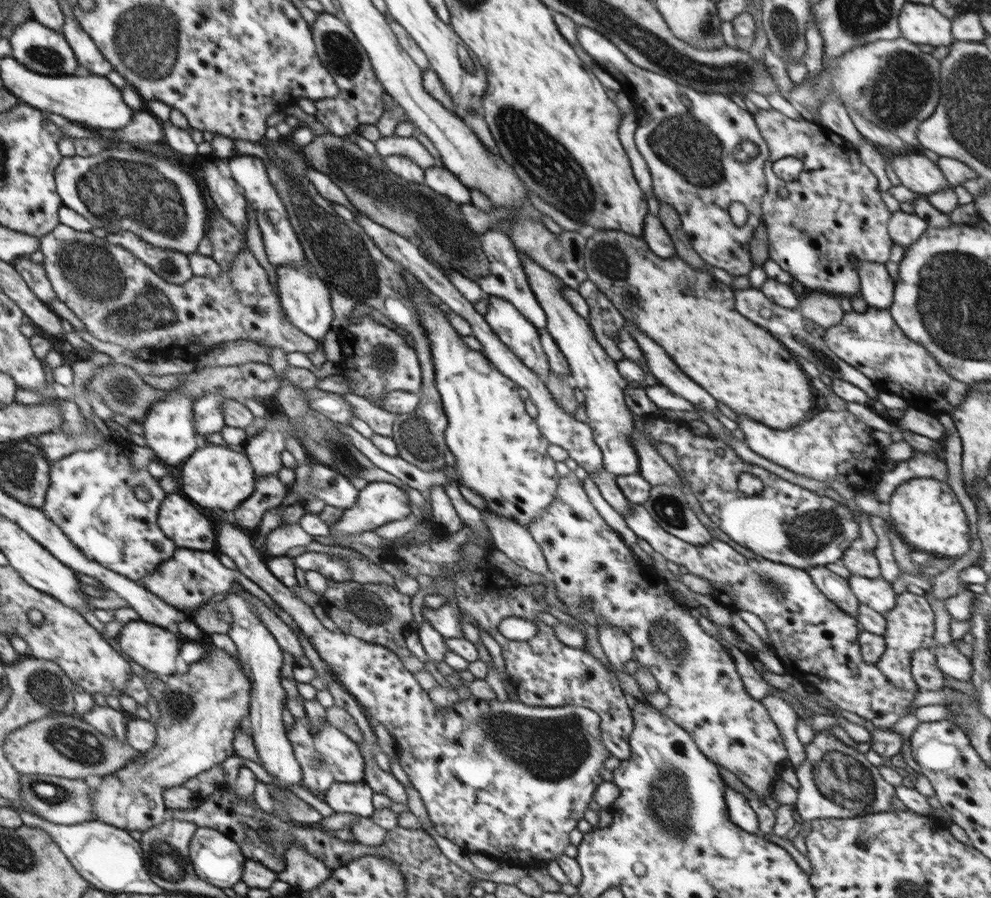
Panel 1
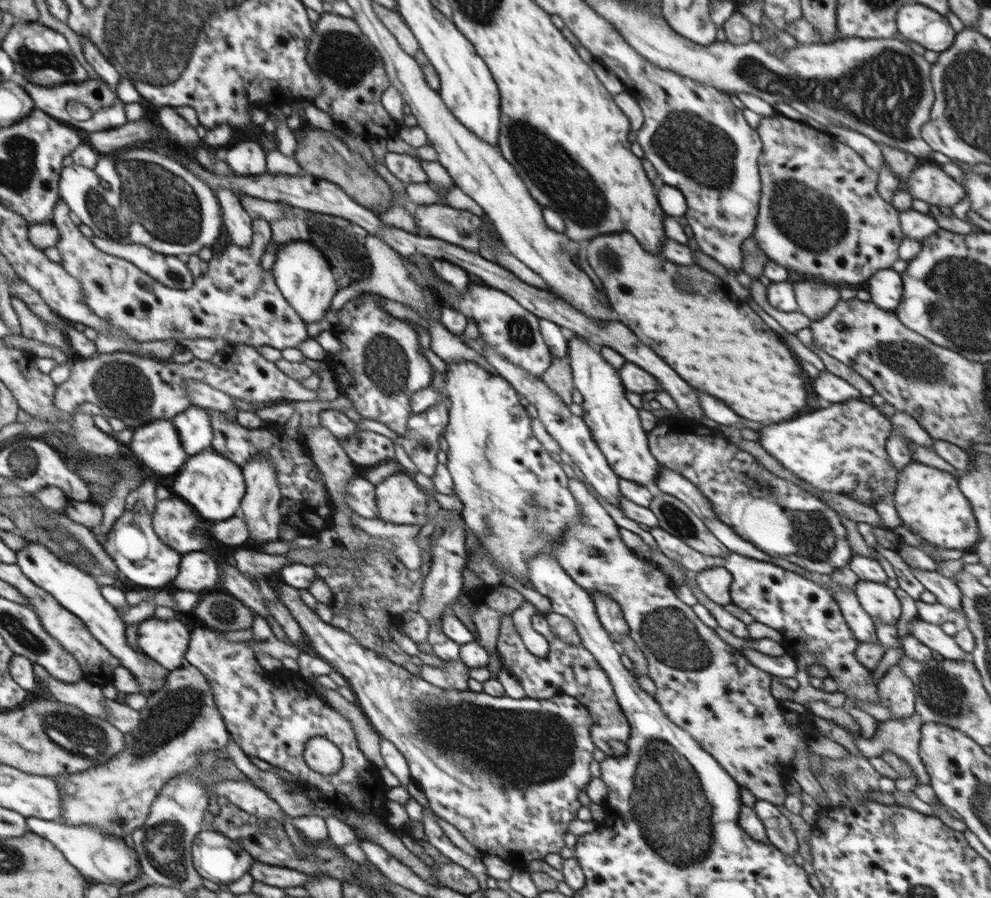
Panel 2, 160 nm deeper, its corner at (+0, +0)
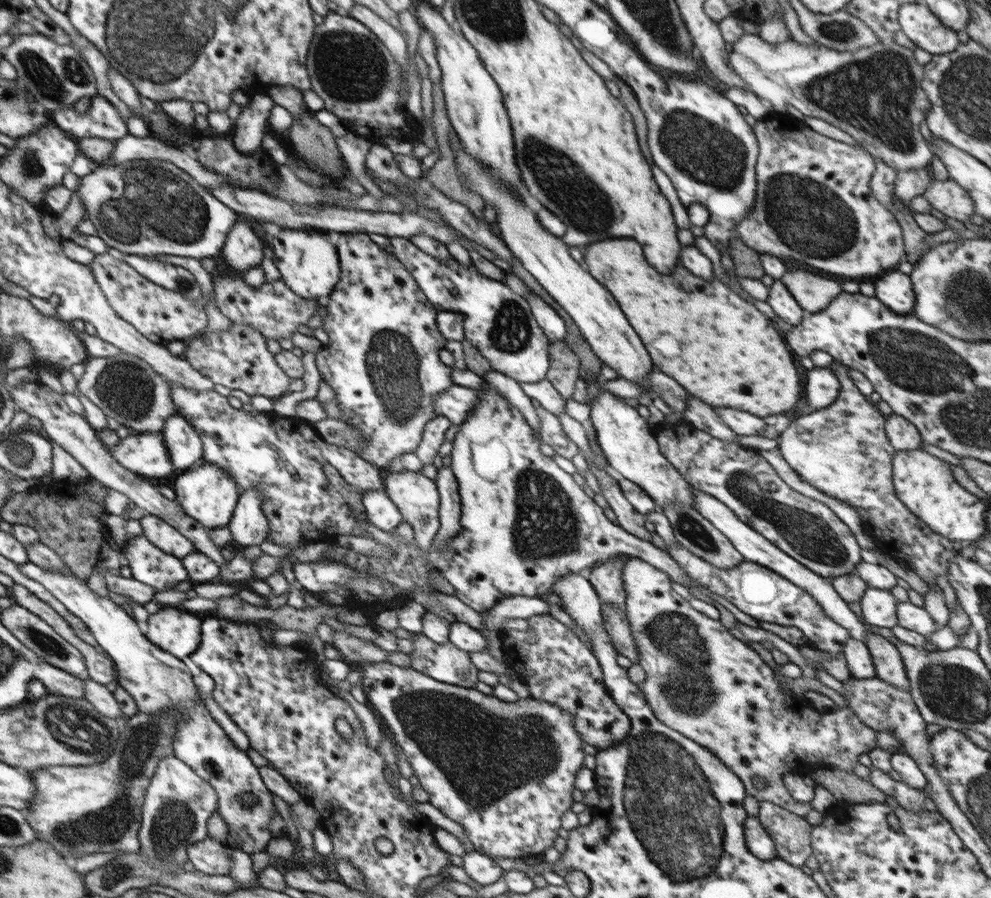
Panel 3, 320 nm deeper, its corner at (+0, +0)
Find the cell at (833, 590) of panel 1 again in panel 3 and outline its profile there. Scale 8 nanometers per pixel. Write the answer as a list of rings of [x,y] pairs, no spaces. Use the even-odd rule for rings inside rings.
[[[872,632],[867,634],[865,643],[875,666],[876,677],[900,690],[909,691],[910,681],[897,646]]]

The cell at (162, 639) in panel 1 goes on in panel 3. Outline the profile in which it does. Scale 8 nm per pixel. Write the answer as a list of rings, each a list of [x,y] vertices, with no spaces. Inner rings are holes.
[[[178,606],[161,607],[156,614],[149,616],[145,635],[157,647],[182,659],[199,647],[202,621]]]

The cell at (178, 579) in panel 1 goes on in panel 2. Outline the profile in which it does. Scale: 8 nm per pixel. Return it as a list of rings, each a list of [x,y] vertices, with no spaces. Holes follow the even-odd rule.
[[[186,552],[181,555],[179,573],[172,583],[178,590],[188,590],[202,596],[215,592],[221,577],[221,569],[208,553]]]

